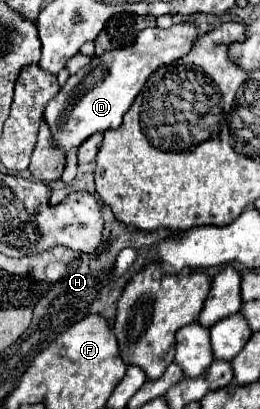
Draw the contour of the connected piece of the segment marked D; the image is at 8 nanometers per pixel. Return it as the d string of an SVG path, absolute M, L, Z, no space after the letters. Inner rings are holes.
M188 23L172 25L170 29L152 27L144 29L134 45L92 57L86 67L82 67L76 75L70 75L54 101L46 105L44 121L50 127L52 145L58 147L62 155L68 155L72 147L78 149L90 135L98 131L104 133L108 129L118 129L122 125L124 113L130 109L134 97L140 93L150 73L184 57L194 45L196 37L196 27Z

